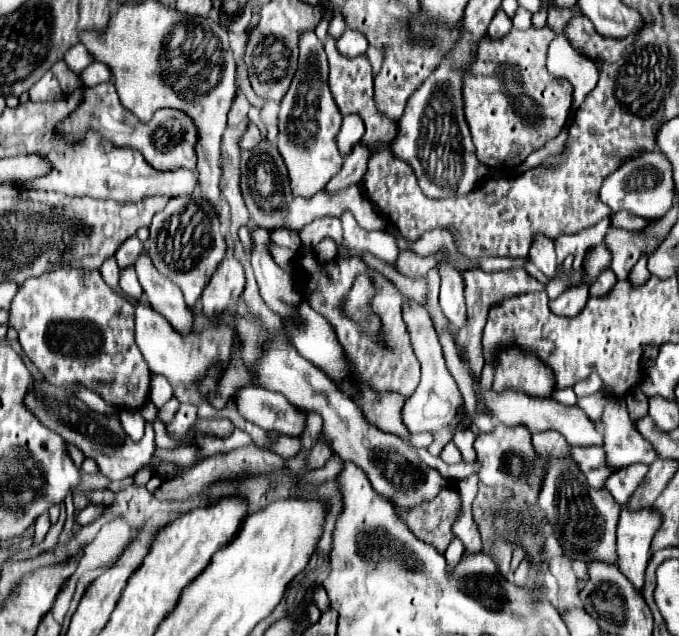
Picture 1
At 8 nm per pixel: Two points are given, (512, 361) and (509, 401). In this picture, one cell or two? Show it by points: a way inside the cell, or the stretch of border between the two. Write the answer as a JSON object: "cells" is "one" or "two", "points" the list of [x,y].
{"cells":"two","points":[[493,390],[497,393],[502,393],[506,390],[513,390],[523,392],[524,394],[529,394],[530,396],[535,397],[551,397]]}

